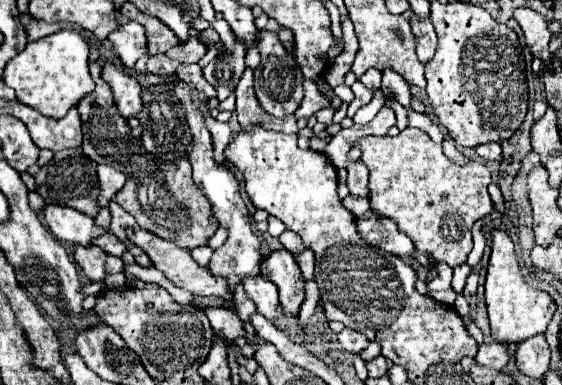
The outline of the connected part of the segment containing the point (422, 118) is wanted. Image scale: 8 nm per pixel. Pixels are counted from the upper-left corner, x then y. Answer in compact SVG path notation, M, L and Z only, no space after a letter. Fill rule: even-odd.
M409 110L407 114L409 114L409 126L415 126L415 128L427 132L427 134L429 134L435 142L439 142L439 144L445 140L443 130L441 130L427 114L419 114L419 112L415 112L415 110Z

